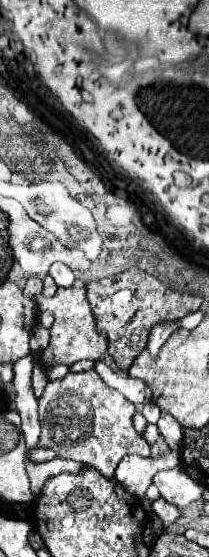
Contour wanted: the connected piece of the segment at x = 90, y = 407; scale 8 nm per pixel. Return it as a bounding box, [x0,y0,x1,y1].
[39,371,151,477]

